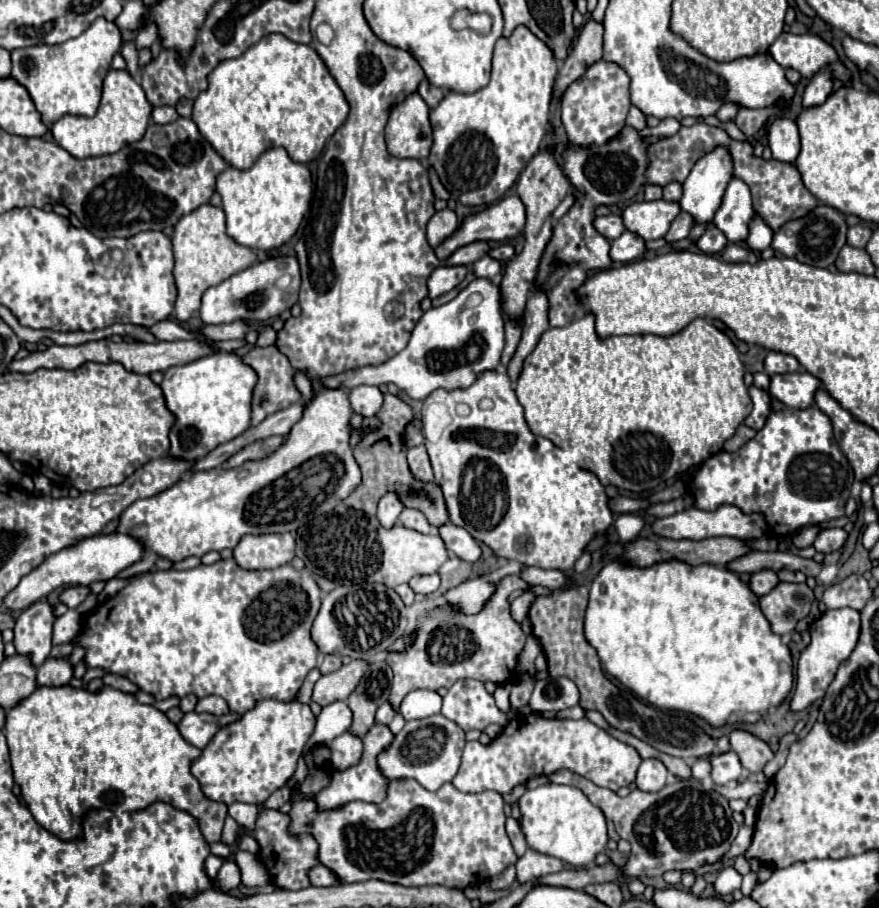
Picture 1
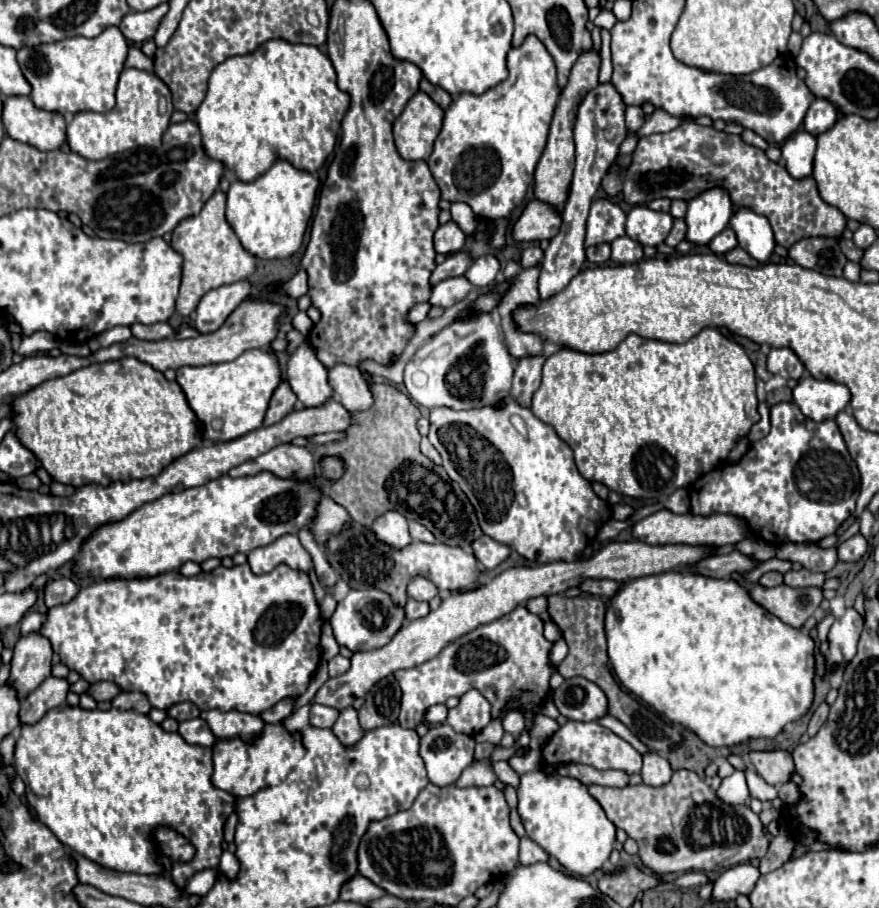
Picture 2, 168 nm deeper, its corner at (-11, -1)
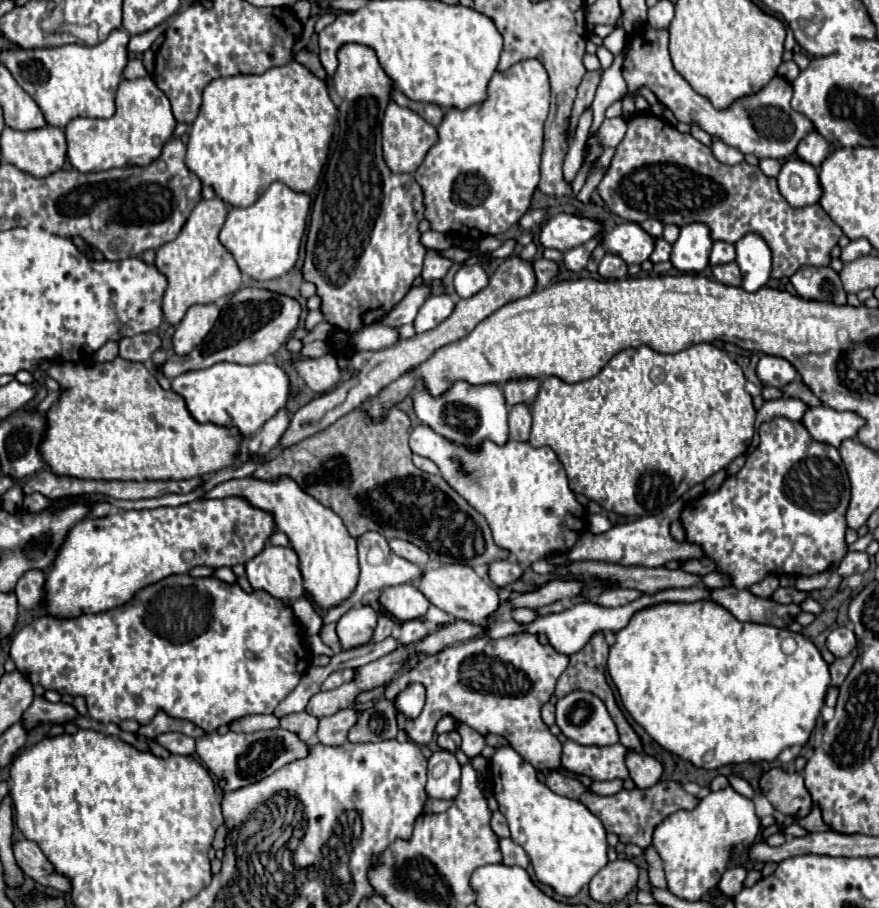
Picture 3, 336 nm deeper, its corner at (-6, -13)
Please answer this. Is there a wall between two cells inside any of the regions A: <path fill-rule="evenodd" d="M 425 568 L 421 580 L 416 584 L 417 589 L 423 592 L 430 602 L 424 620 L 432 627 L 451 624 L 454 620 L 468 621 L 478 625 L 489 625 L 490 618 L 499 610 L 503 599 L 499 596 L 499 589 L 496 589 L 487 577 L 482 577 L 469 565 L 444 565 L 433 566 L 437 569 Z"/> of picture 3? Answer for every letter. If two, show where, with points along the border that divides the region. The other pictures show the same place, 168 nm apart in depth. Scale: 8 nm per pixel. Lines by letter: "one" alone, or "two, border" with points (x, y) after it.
A: two, border (430, 604), (434, 604), (444, 610), (454, 619)

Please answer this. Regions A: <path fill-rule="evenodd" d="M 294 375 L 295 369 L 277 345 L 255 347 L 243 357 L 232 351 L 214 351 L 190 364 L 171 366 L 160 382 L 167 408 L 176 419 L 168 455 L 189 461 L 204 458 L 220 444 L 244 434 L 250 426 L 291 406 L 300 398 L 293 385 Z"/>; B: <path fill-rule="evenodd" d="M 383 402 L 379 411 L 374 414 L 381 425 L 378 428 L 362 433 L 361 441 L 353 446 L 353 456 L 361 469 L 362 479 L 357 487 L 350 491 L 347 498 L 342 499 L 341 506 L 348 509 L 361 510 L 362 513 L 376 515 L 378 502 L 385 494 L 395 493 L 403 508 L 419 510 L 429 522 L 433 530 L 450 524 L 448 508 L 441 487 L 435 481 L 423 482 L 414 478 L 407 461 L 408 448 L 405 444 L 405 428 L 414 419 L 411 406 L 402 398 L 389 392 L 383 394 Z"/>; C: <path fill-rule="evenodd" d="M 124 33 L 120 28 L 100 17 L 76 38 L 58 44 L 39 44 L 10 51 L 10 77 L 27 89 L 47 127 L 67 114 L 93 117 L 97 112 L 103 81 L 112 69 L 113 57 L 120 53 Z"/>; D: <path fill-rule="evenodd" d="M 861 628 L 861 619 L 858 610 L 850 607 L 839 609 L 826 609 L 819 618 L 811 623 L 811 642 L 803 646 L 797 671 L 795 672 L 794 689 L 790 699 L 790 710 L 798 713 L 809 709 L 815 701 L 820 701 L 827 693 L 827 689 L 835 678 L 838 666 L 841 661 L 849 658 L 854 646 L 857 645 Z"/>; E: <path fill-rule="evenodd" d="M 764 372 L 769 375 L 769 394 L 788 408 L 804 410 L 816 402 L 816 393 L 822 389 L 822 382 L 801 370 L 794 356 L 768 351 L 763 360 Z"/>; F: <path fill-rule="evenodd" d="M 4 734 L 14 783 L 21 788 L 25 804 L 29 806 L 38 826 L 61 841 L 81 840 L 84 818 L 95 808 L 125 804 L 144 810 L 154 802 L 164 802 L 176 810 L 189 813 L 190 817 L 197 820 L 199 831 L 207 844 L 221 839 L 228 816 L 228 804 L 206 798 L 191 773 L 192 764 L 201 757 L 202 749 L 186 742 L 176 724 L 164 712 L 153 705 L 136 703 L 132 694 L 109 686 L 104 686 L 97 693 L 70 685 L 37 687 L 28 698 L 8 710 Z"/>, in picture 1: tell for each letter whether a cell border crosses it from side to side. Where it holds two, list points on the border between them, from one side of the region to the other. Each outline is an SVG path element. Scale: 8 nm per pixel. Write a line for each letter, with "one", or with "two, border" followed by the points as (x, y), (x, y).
A: two, border (242, 357), (256, 373), (257, 377), (252, 389), (250, 425)
B: one
C: one
D: one
E: two, border (800, 370), (774, 373), (770, 377)
F: one

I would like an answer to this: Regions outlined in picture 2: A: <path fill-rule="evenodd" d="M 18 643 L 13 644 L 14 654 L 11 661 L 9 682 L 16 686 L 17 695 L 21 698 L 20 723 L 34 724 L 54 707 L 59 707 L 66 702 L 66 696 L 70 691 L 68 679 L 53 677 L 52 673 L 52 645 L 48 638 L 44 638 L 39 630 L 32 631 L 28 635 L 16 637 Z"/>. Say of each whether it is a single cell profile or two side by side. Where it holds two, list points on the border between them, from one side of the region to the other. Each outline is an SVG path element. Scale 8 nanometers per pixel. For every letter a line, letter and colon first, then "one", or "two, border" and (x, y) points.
A: two, border (50, 676), (45, 678), (21, 699)

